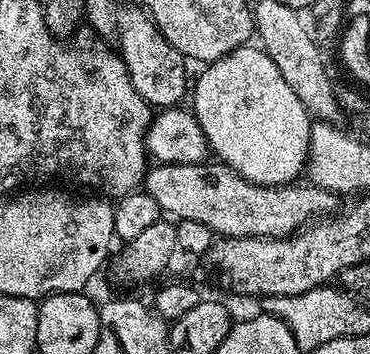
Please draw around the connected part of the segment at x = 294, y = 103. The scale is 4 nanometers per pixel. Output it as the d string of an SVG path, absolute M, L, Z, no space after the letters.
M248 44L229 52L216 62L204 65L199 79L193 82L193 113L205 132L210 153L230 170L236 170L247 182L262 186L285 186L296 181L307 165L307 149L311 139L313 119L297 100L297 92L285 84L285 76L277 72L277 64L269 60L262 48Z

